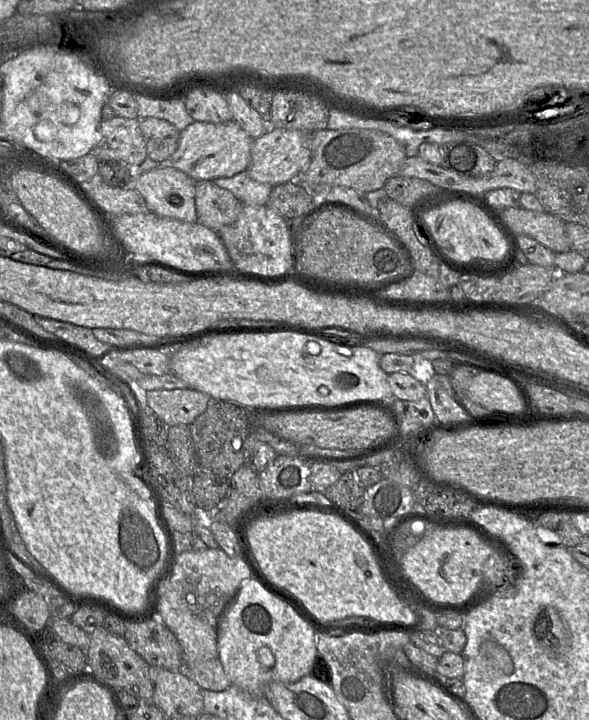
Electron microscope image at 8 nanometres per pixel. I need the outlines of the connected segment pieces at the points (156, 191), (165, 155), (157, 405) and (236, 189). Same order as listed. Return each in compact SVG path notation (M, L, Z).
M160 166L147 172L135 172L133 187L144 198L150 212L161 217L189 223L198 222L196 212L196 182L182 171Z
M158 118L140 119L139 124L147 156L157 163L169 159L178 148L181 131L170 122Z
M192 388L145 393L148 407L169 427L190 425L205 412L211 397Z
M244 171L232 177L217 178L215 184L229 190L244 206L263 206L267 204L273 186L253 180Z

